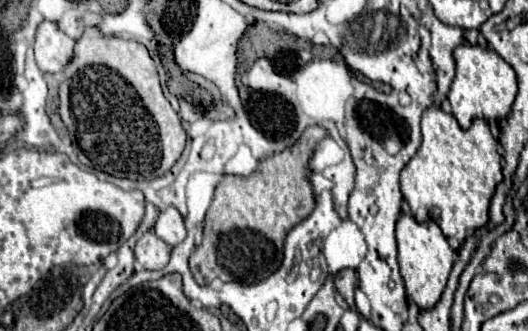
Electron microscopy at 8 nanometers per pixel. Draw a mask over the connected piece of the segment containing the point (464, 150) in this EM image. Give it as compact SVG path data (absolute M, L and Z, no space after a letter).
M440 107L422 113L422 145L400 171L402 195L418 221L434 219L446 237L458 237L462 243L466 229L488 223L490 197L500 181L502 155L486 121L474 119L470 129L462 129L454 115Z

